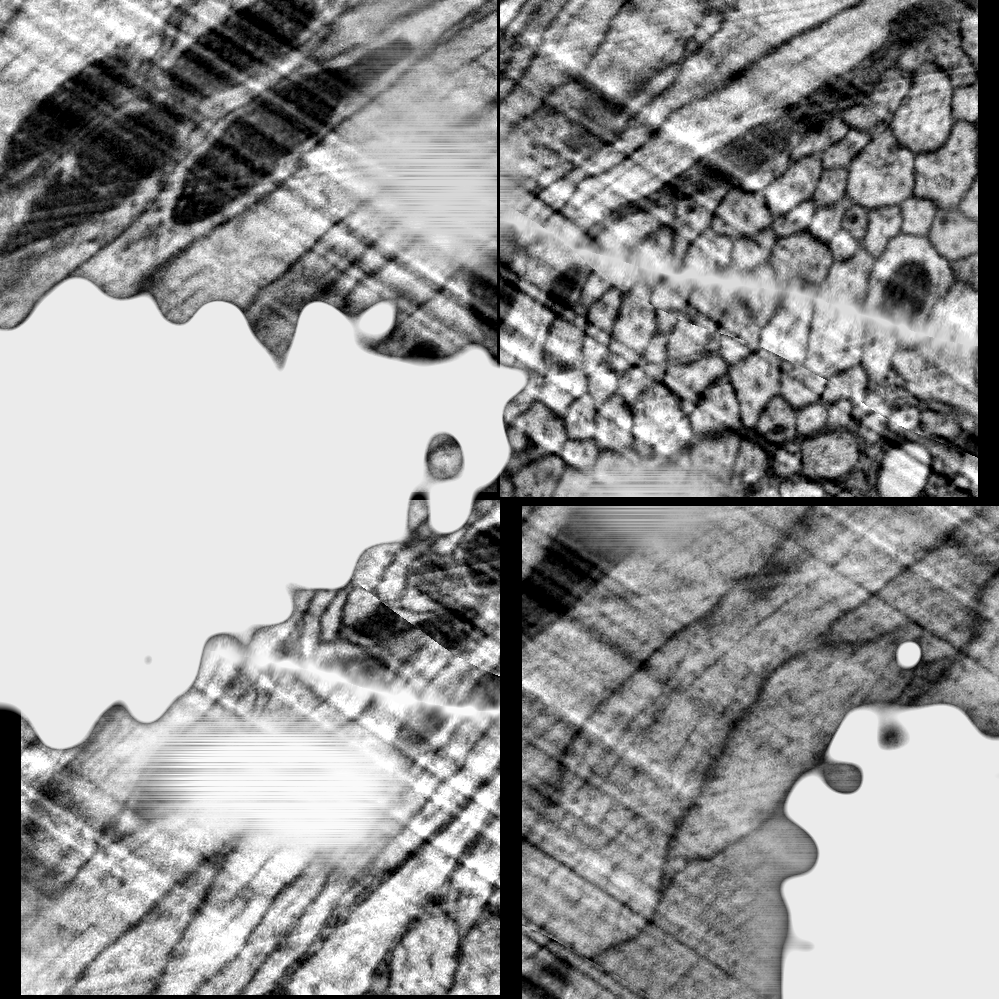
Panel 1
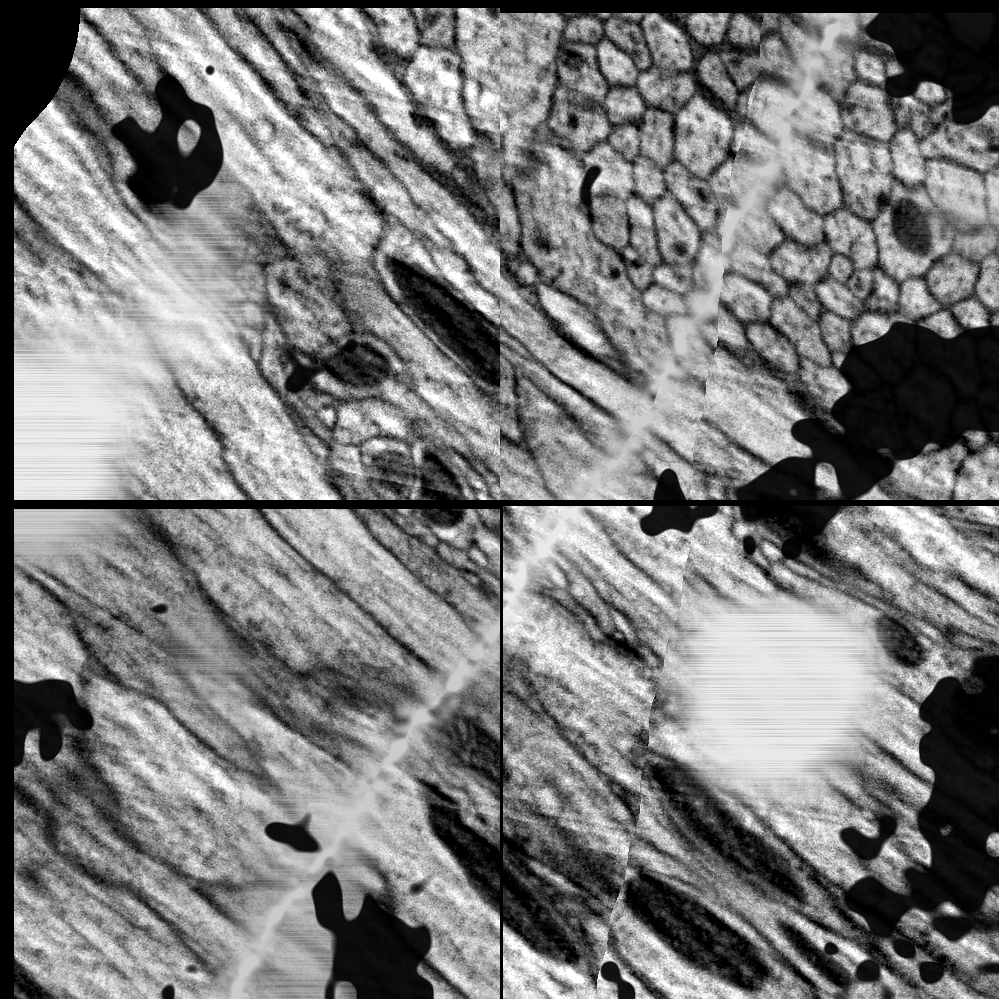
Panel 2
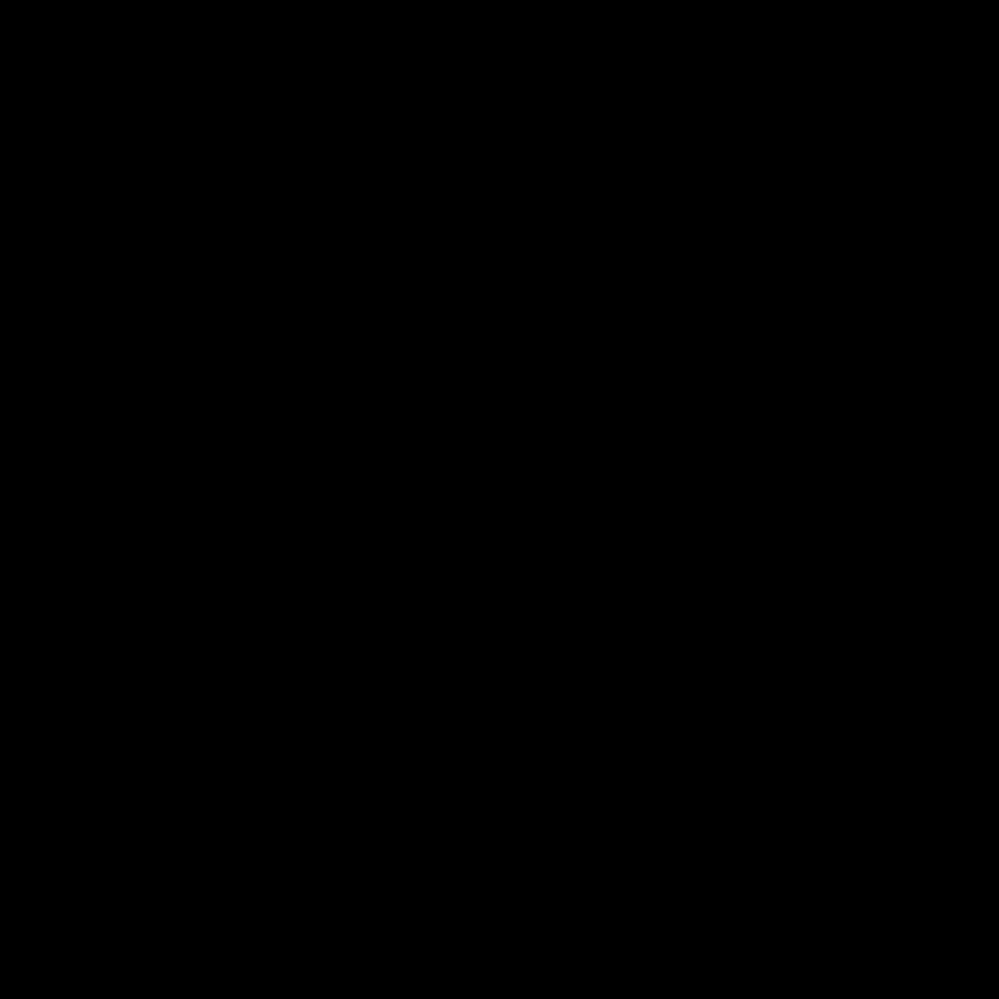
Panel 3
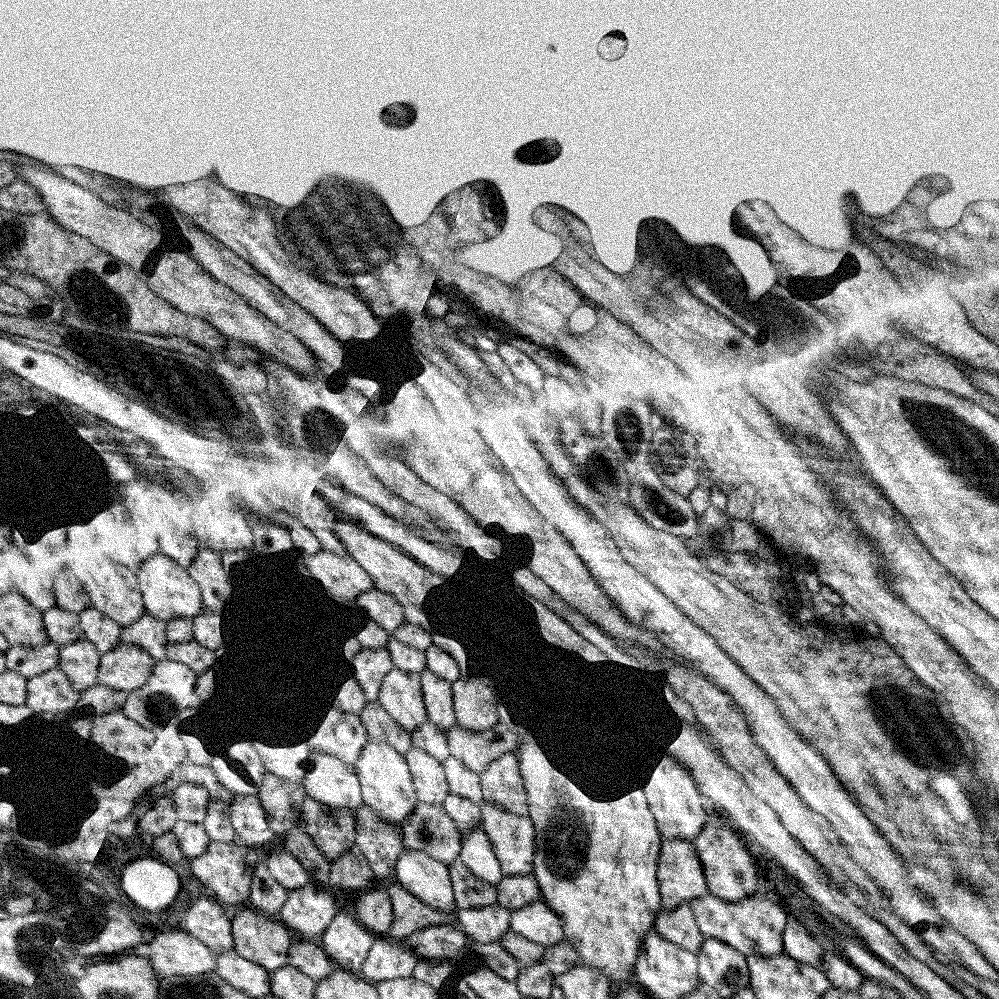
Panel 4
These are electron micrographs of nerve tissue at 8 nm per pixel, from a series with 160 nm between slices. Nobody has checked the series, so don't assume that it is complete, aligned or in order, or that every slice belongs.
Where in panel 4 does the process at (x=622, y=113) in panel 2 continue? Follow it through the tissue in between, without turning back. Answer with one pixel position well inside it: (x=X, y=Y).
(x=467, y=816)

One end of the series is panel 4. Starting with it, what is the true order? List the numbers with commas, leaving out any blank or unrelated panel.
4, 2, 1

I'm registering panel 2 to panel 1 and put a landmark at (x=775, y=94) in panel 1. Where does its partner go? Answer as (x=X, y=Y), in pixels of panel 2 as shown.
(x=772, y=404)

